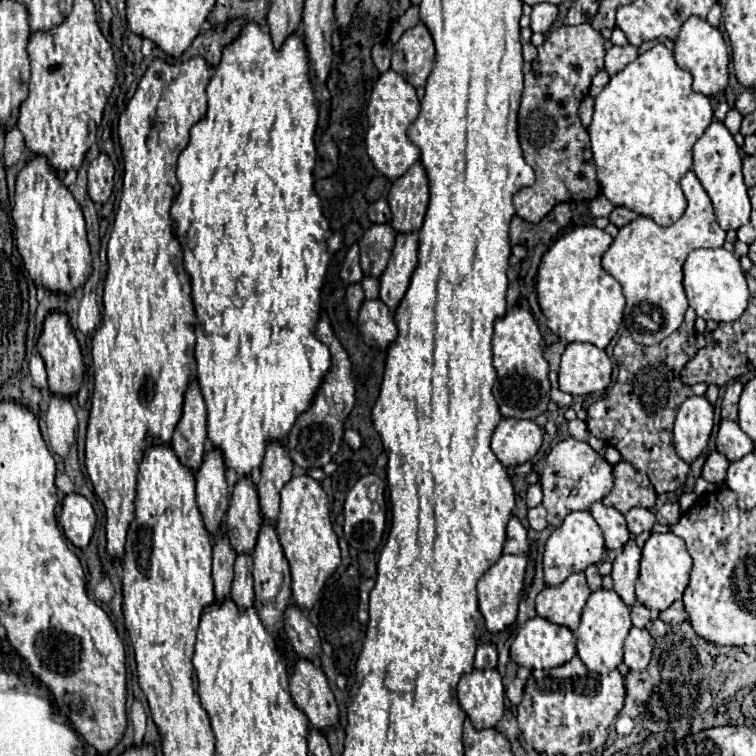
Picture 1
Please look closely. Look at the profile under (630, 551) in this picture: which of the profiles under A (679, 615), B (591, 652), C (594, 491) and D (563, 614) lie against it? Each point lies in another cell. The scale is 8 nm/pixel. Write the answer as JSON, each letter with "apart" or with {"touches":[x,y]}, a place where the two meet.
{"A":"apart","B":{"touches":[621,598]},"C":"apart","D":"apart"}

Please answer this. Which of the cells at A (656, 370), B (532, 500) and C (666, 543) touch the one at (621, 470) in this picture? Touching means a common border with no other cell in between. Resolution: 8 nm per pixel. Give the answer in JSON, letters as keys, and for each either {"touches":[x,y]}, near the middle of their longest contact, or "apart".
{"A":{"touches":[644,473]},"B":"apart","C":"apart"}

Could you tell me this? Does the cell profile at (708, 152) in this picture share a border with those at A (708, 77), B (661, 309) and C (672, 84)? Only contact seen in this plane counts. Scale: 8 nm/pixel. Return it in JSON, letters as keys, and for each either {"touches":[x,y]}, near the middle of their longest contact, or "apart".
{"A":"apart","B":{"touches":[710,199]},"C":{"touches":[696,141]}}

